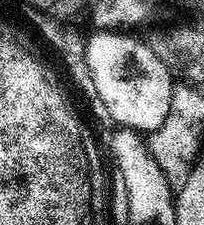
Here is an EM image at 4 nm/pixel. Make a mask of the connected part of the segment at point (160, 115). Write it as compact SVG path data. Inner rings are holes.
M99 29L96 35L86 36L86 55L91 74L90 86L95 86L95 95L107 106L107 115L119 127L132 127L140 133L156 131L169 117L169 101L173 86L173 74L157 59L156 53L143 39L134 39L134 34L124 33L119 29Z

